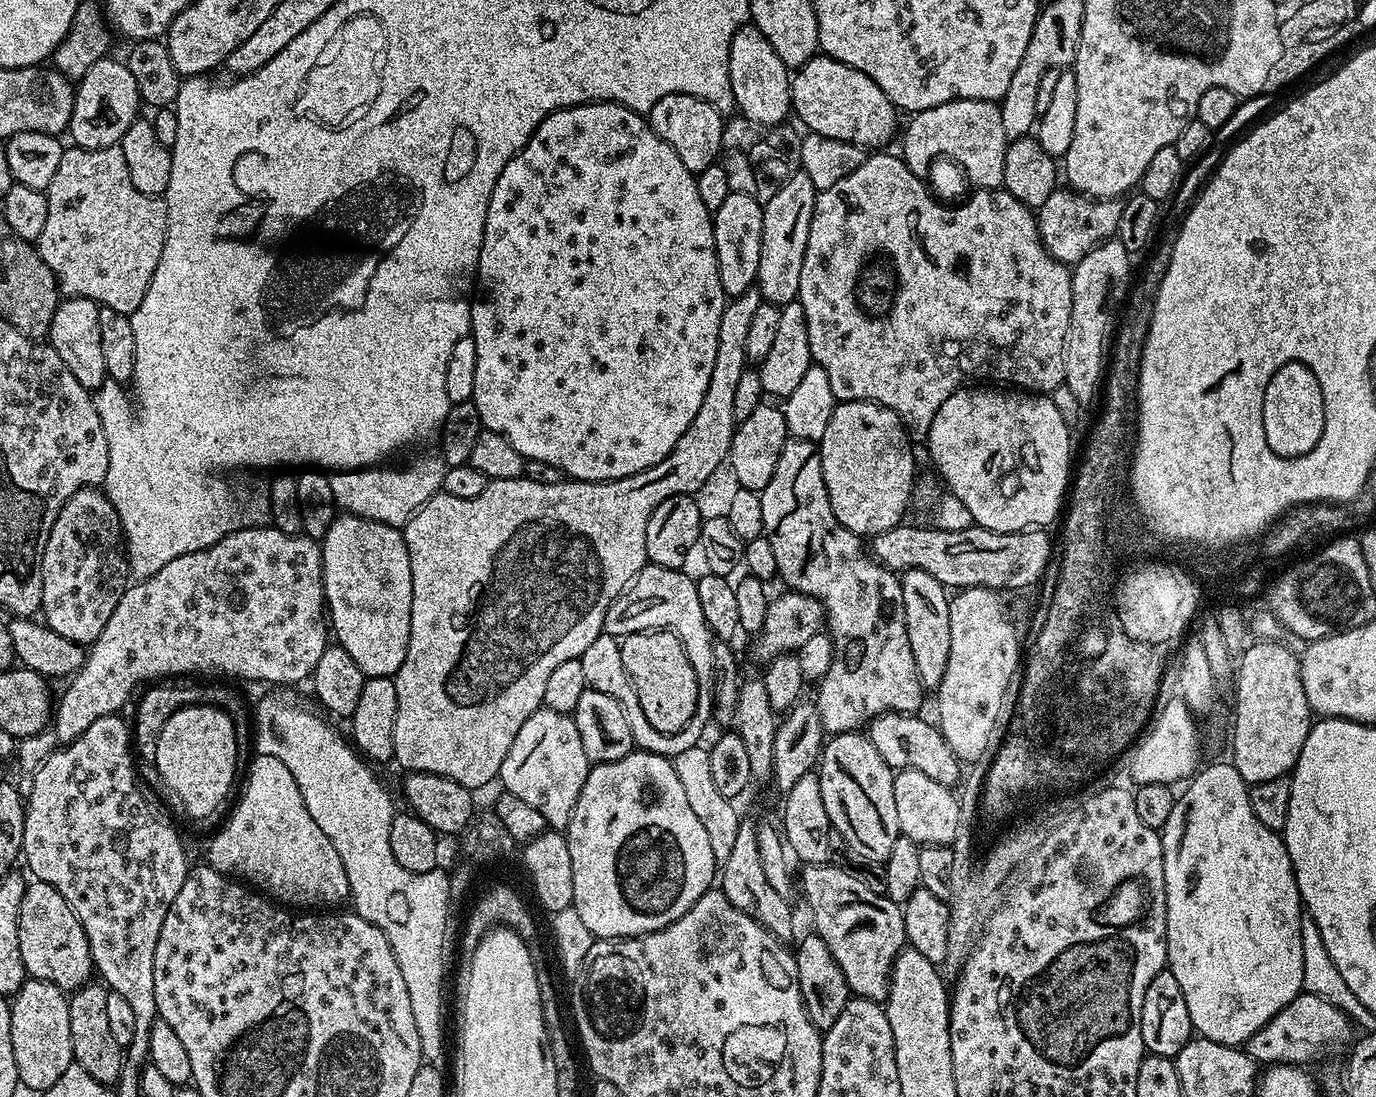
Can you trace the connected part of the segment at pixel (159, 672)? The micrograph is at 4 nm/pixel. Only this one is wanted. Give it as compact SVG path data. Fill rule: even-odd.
M271 526L232 532L206 550L166 562L158 574L129 583L114 606L114 614L110 614L110 622L87 649L84 665L67 681L68 689L61 696L59 693L54 708L57 742L60 746L74 742L98 718L117 715L143 680L160 682L163 676L184 676L187 672L225 672L240 680L296 684L311 677L329 643L320 544L309 536L282 534Z

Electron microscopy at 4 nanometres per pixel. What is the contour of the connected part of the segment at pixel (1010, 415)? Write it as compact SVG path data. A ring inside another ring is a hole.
M965 386L960 388L954 394L950 394L950 398L946 398L946 402L942 402L942 407L938 410L938 414L934 414L934 422L930 426L930 434L928 435L926 441L926 447L928 447L928 452L932 455L932 464L934 467L940 471L940 476L944 479L944 484L949 493L958 498L958 502L962 502L962 506L966 506L966 510L970 510L970 514L972 515L973 525L977 528L985 528L986 530L990 530L991 532L1024 532L1027 528L1040 528L1041 526L1048 526L1044 524L1048 524L1052 519L1055 518L1056 515L1059 517L1061 515L1062 509L1066 504L1066 493L1070 488L1070 473L1074 468L1074 460L1072 464L1072 436L1070 433L1070 425L1068 425L1065 420L1062 418L1062 414L1058 410L1058 406L1054 406L1054 402L1052 401L1051 395L1048 394L1033 394L1030 392L1025 392L1023 390L1009 390L1004 386Z

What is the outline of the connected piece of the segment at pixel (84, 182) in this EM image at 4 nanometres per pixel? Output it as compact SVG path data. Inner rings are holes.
M119 146L102 150L65 147L46 195L46 227L42 229L38 247L42 262L46 262L54 274L57 289L65 297L81 296L101 308L118 310L123 316L131 317L132 312L142 306L150 278L154 278L154 270L158 270L158 258L162 258L168 229L168 211L163 199L142 194L142 190L134 187L130 170L126 170L126 154L122 154Z

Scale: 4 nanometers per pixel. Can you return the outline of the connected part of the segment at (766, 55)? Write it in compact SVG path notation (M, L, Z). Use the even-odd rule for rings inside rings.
M744 24L730 42L730 90L734 90L739 115L759 124L783 124L792 112L792 78L790 70L774 54L774 46L766 42L755 24Z

